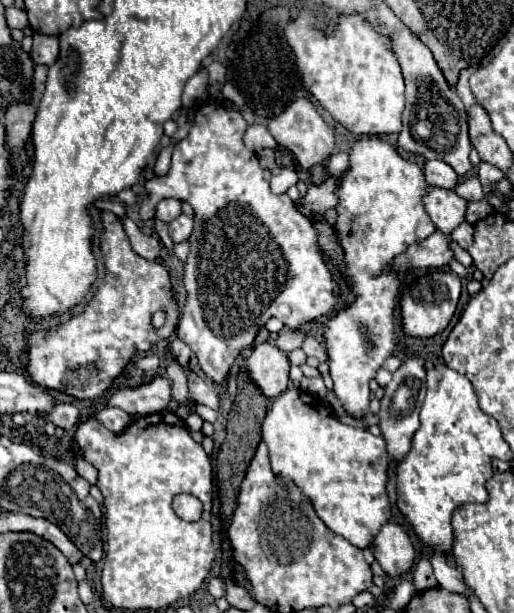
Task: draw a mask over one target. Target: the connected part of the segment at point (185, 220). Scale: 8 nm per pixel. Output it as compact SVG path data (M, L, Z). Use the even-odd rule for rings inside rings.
M179 215L177 219L173 219L169 223L169 235L173 239L173 243L181 243L181 241L187 241L189 235L193 231L193 219L187 217L187 215Z

